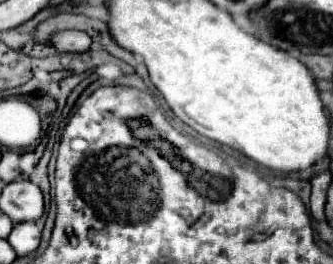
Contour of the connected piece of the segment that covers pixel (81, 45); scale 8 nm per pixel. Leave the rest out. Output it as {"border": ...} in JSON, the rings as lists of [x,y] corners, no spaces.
{"border":[[[61,31],[61,33],[55,33],[51,45],[57,47],[59,51],[85,53],[85,51],[91,49],[93,39],[87,33],[83,33],[83,31]]]}

